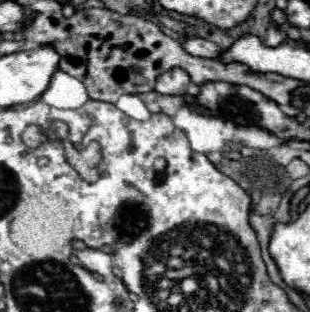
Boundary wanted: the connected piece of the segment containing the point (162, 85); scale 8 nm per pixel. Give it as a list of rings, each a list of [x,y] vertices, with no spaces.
[[[174,67],[158,77],[154,91],[160,95],[184,95],[188,91],[188,85],[190,75],[186,75],[186,71],[182,71],[180,67]]]

